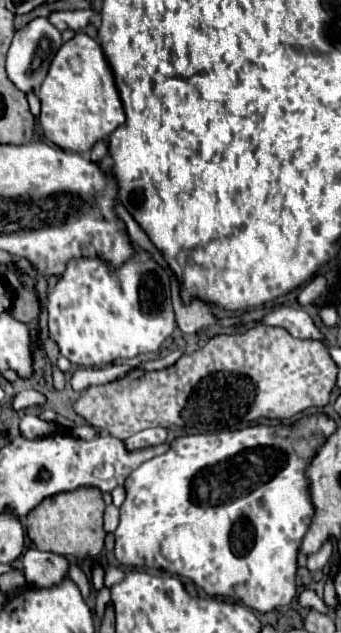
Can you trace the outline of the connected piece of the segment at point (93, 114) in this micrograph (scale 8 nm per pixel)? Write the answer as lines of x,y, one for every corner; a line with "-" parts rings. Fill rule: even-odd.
78,33
58,49
38,97
42,103
40,127
44,135
66,151
88,153
96,141
108,137
124,123
124,109
102,47
84,33

